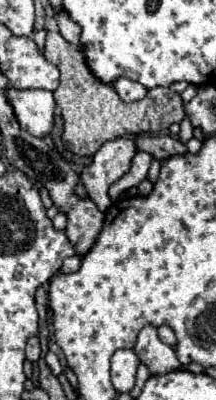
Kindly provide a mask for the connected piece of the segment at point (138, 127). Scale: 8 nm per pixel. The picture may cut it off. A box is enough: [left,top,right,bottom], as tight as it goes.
[43,31,185,155]

